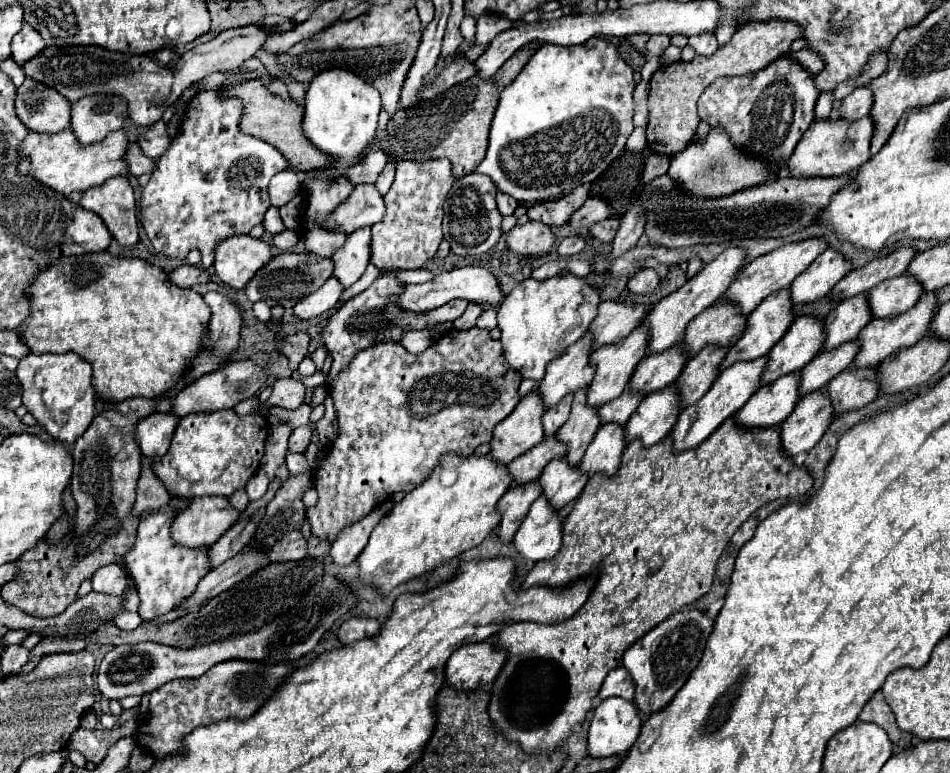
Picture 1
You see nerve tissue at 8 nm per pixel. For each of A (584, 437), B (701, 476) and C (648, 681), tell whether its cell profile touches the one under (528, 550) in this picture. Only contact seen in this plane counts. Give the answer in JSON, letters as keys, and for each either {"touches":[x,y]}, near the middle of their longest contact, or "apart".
{"A":"apart","B":{"touches":[558,549]},"C":"apart"}

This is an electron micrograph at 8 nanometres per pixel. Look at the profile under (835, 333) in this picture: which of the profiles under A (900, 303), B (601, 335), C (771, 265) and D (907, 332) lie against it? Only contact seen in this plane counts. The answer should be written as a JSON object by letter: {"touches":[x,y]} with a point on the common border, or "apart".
{"A":{"touches":[869,305]},"B":"apart","C":"apart","D":{"touches":[863,328]}}

